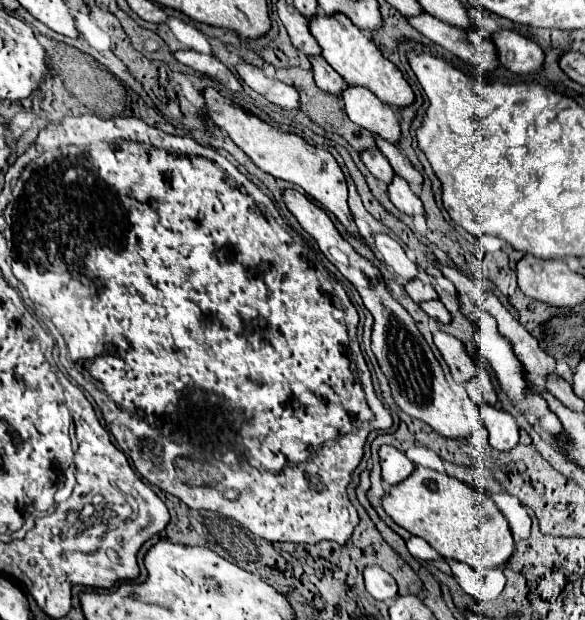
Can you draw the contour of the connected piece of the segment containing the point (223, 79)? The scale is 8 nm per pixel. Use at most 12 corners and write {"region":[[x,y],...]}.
{"region":[[178,50],[174,58],[214,78],[232,92],[240,80],[218,58],[194,50]]}

